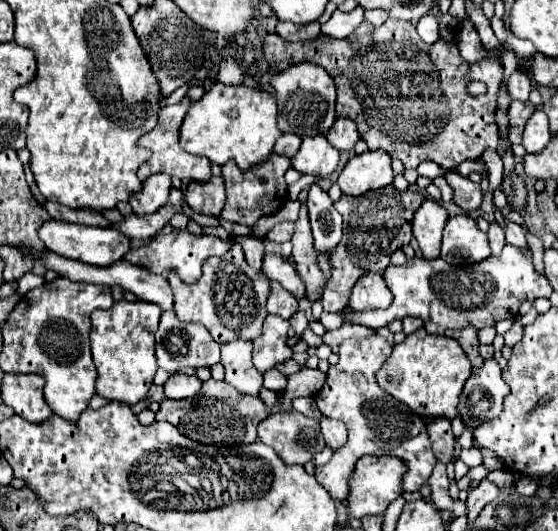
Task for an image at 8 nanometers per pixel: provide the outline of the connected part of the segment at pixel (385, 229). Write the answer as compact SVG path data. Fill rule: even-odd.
M393 184L377 190L377 192L367 192L365 196L341 196L341 200L335 202L335 208L341 212L343 216L343 238L337 244L337 248L331 252L331 260L333 260L333 276L327 282L325 290L323 290L323 308L325 312L341 312L343 308L347 308L347 300L351 294L351 288L355 284L355 280L359 280L365 272L383 272L389 266L389 258L395 250L403 248L405 244L409 244L411 240L411 228L413 228L413 214L417 212L417 208L425 202L425 194L417 192L417 190L405 190L399 192Z

